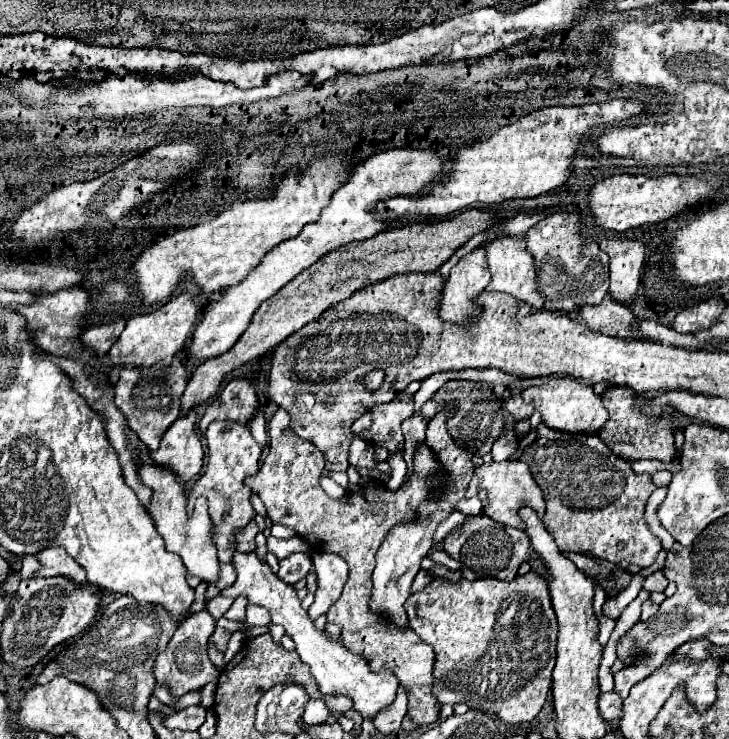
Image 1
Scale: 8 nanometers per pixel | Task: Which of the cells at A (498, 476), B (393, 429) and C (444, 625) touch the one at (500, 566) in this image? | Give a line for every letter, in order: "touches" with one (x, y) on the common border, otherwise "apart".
A: touches (500, 522)
B: apart
C: touches (490, 577)

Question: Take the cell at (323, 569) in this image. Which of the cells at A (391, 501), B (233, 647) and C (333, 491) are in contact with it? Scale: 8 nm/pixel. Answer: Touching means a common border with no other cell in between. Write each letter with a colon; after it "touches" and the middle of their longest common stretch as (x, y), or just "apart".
A: touches (348, 572)
B: apart
C: apart

